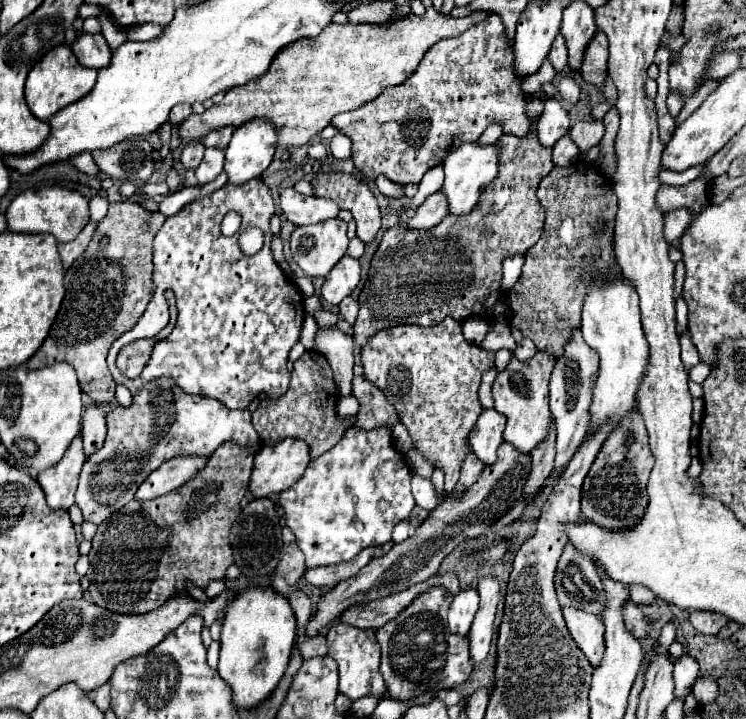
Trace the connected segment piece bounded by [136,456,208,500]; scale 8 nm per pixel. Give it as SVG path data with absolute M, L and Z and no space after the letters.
M176 456L172 460L166 460L158 470L154 470L146 482L138 488L136 498L138 500L152 500L162 494L168 494L188 480L192 480L202 468L206 468L208 458L206 456Z

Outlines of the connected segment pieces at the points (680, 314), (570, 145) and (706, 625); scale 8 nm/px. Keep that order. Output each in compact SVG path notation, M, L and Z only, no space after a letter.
M682 295L676 300L677 334L680 337L688 324L688 306Z
M564 134L558 144L554 146L554 166L570 166L578 160L580 152L578 152L578 146L574 144L574 140L570 138L570 134Z
M694 610L694 612L690 612L690 622L702 634L718 634L722 630L722 626L728 622L728 618L722 614L716 614L716 612Z

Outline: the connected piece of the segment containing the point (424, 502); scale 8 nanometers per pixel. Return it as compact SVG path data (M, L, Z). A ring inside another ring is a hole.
M412 476L412 494L416 498L416 504L426 510L434 510L440 498L440 492L434 488L432 480L422 476Z

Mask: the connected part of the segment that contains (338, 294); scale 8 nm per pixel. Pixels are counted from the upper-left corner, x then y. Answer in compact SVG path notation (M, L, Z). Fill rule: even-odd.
M346 254L324 278L322 296L329 304L340 306L342 300L356 288L358 282L360 282L360 262Z

